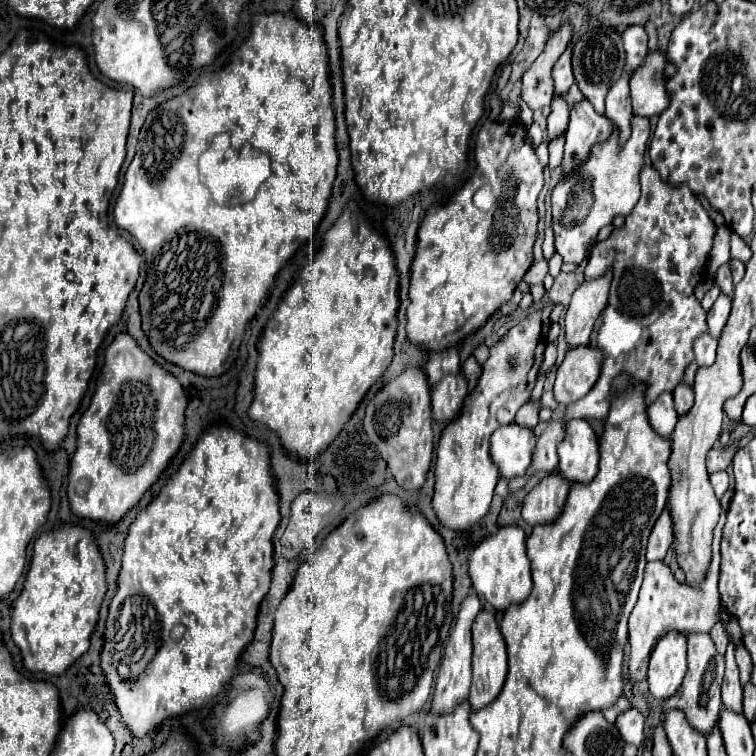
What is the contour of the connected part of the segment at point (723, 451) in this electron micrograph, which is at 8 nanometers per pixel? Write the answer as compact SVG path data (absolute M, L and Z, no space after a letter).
M733 440L729 446L717 446L707 454L707 470L713 474L717 470L727 470L735 452L739 450L739 440Z

